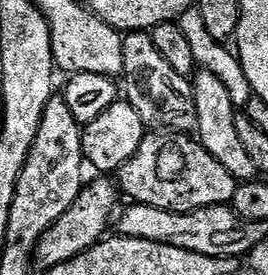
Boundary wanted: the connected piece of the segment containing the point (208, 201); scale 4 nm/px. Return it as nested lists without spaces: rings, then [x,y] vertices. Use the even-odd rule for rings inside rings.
[[[149,133],[146,134],[145,140],[139,145],[139,149],[135,153],[135,157],[131,157],[121,167],[120,171],[116,172],[115,182],[122,196],[130,195],[128,198],[135,203],[143,205],[151,205],[155,209],[167,209],[175,213],[187,213],[195,209],[203,209],[204,207],[223,207],[233,202],[233,194],[237,188],[238,180],[231,177],[231,173],[227,173],[227,169],[223,169],[223,165],[219,165],[219,161],[215,161],[215,157],[211,157],[211,153],[207,153],[207,149],[201,146],[196,138],[190,137],[185,133]]]

